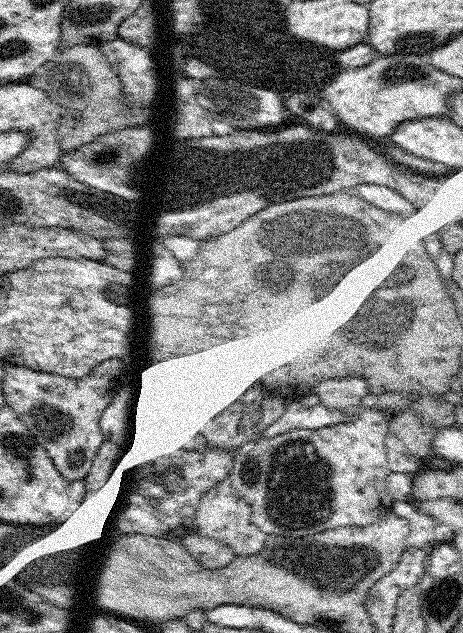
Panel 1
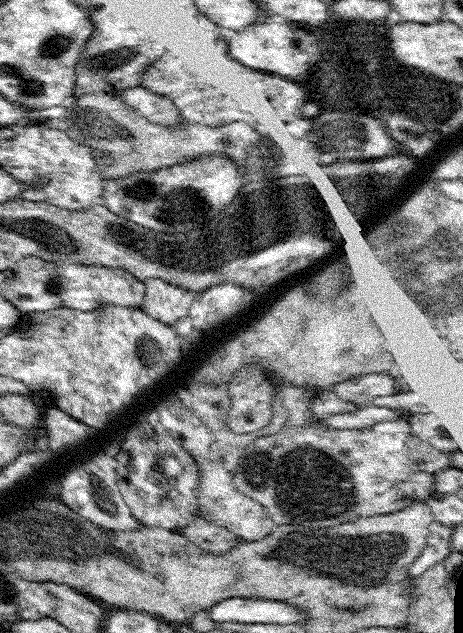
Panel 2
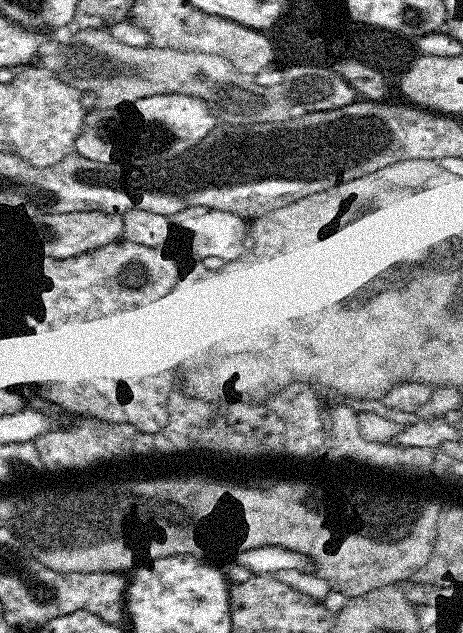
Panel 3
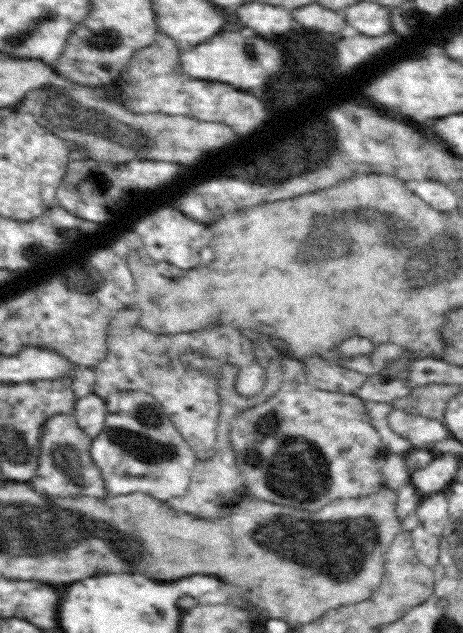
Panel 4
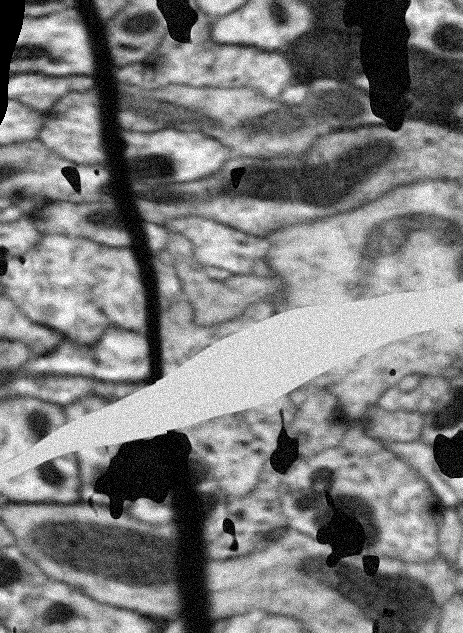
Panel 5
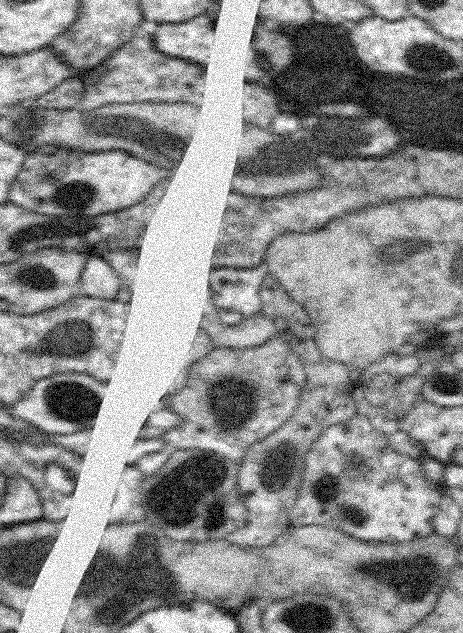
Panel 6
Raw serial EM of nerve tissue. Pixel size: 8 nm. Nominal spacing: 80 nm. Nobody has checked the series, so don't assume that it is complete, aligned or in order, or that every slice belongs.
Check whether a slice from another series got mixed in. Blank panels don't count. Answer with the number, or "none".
none

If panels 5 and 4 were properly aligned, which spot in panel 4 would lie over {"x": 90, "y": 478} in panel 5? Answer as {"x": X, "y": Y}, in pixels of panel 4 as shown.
{"x": 1, "y": 454}

